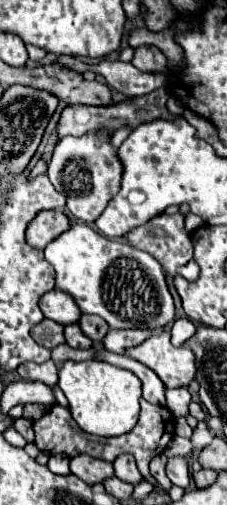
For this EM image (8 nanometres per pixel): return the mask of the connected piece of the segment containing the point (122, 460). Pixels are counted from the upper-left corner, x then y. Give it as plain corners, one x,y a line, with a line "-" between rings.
122,454
118,456
118,460
114,462
114,470
116,470
116,476
124,482
130,482
130,484
138,484
142,480
142,474
140,470
136,468
136,462
134,462
134,456
132,454

